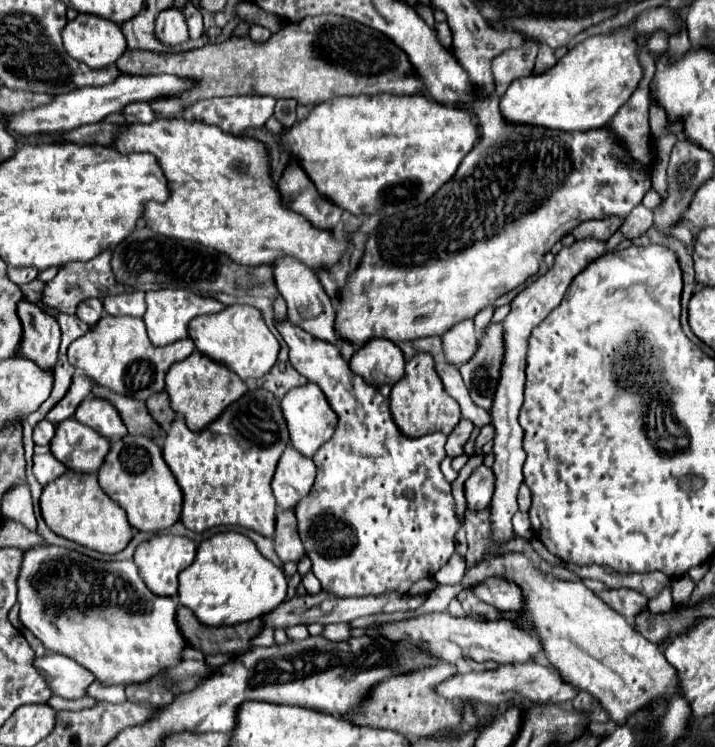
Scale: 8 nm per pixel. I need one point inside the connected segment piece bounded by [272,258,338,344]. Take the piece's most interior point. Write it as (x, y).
(309, 306)

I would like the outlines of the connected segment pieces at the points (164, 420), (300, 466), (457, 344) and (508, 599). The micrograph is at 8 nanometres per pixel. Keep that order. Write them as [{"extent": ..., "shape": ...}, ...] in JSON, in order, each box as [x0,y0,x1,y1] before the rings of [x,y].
[{"extent":[146,392,176,428],"shape":[[[158,392],[158,396],[150,396],[150,400],[146,400],[146,406],[148,406],[152,418],[164,428],[170,426],[170,422],[176,418],[176,412],[170,408],[166,392]]]},{"extent":[272,446,316,510],"shape":[[[288,446],[284,454],[280,456],[272,490],[278,502],[280,510],[292,510],[298,500],[306,498],[310,494],[310,488],[314,484],[316,466],[312,458],[302,456],[298,450]]]},{"extent":[442,320,478,366],"shape":[[[462,320],[454,328],[450,328],[442,336],[442,346],[446,360],[454,366],[466,364],[478,352],[478,336],[474,332],[474,322],[472,320]]]},{"extent":[474,578,524,610],"shape":[[[488,578],[474,588],[476,596],[492,604],[498,610],[520,610],[524,604],[524,592],[514,582]]]}]

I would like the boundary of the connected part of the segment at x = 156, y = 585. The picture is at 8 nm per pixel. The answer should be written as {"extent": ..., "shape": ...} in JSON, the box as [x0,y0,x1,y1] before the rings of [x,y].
{"extent":[134,534,196,596],"shape":[[[158,534],[150,540],[142,542],[134,552],[134,564],[138,564],[138,572],[142,572],[144,584],[158,594],[158,596],[176,596],[178,590],[178,574],[190,566],[190,562],[196,556],[196,544],[190,538],[184,536],[172,536],[172,534]]]}

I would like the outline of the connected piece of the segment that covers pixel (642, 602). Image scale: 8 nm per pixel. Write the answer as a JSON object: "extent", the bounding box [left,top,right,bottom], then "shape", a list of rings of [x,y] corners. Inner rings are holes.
{"extent":[582,580,648,618],"shape":[[[582,580],[598,598],[602,598],[610,608],[614,608],[618,614],[622,614],[624,618],[634,618],[634,616],[638,616],[644,608],[646,608],[646,604],[648,604],[648,600],[646,600],[646,596],[642,596],[642,594],[638,594],[638,592],[634,592],[634,590],[630,590],[630,588],[608,588],[606,584],[602,584],[602,582],[598,582],[598,580]]]}

